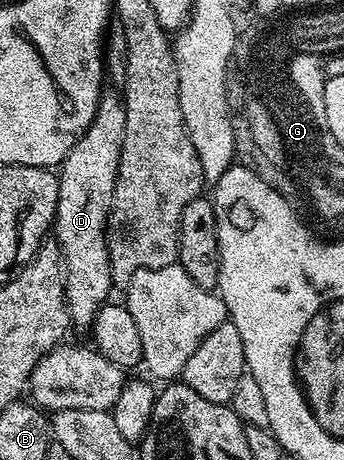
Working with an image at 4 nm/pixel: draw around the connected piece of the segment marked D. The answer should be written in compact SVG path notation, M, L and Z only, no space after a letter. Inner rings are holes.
M103 92L92 123L79 135L72 151L68 151L68 155L56 169L58 206L54 212L52 237L62 255L66 303L70 306L70 319L75 326L93 326L98 308L111 300L106 220L110 218L116 191L125 122L125 100L117 92Z

